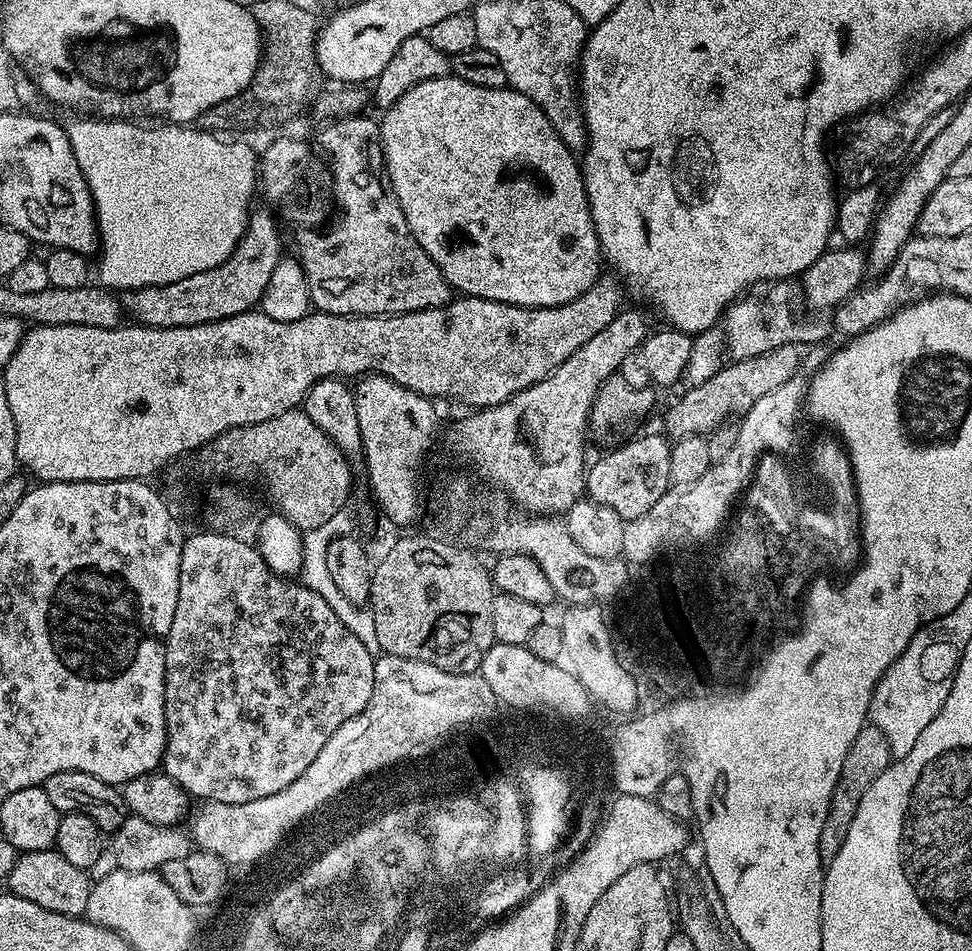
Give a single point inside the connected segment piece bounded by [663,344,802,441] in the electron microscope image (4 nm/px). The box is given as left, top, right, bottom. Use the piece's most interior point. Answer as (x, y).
(698, 411)

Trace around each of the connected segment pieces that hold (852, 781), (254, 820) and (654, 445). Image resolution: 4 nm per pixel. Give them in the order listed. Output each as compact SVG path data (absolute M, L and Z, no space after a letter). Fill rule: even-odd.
M870 722L865 723L858 738L854 738L850 754L846 754L846 762L842 766L842 774L834 790L834 798L830 798L830 810L826 814L826 826L822 826L820 839L820 856L824 861L834 859L838 850L842 850L842 842L846 842L846 834L850 831L850 822L854 822L854 814L858 814L858 802L862 802L862 794L870 790L870 782L874 782L878 774L885 772L893 759L890 742L886 742L886 734L882 734L878 726Z
M383 654L377 655L375 662L374 694L370 694L370 702L366 702L361 712L342 722L342 726L338 726L338 730L330 734L330 742L326 742L318 758L314 758L314 762L306 766L306 774L302 774L302 778L290 782L286 790L270 794L270 798L254 798L254 802L241 804L223 804L209 800L201 803L197 812L195 809L191 813L190 835L197 849L206 846L211 853L220 852L221 856L231 860L251 860L252 857L260 856L261 852L267 852L280 839L280 833L289 828L293 821L300 819L309 809L316 808L325 797L332 796L332 793L344 788L349 781L356 780L360 773L369 772L369 769L378 768L382 764L395 766L413 758L427 757L436 748L435 744L446 739L455 728L460 728L463 724L476 724L479 720L488 722L496 716L494 714L496 708L498 709L498 701L494 690L490 690L490 686L486 686L484 679L477 673L450 674L430 662Z
M663 435L660 436L640 436L598 457L593 464L591 461L586 472L587 499L608 506L625 522L646 514L646 510L650 510L650 506L654 506L654 502L658 502L658 498L662 498L672 484L672 444Z

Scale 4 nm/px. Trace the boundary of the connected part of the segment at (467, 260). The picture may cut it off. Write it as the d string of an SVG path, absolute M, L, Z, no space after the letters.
M449 74L442 78L430 78L426 82L418 82L418 86L406 90L406 94L402 94L402 98L398 98L398 102L394 102L394 106L386 109L381 116L384 117L379 117L378 123L380 126L380 141L384 147L384 165L388 171L388 177L392 183L394 194L402 206L402 214L406 214L406 222L410 226L414 238L418 238L418 246L422 246L422 250L426 250L426 254L430 254L430 258L434 258L434 262L440 267L442 274L457 293L464 296L480 296L483 300L493 300L494 302L502 302L503 304L516 304L519 308L557 308L574 298L578 298L583 292L588 292L592 289L592 285L600 279L602 275L602 269L600 269L600 264L602 265L600 239L594 230L594 222L590 214L588 195L584 189L584 173L581 161L578 159L577 153L573 149L568 148L563 138L556 133L554 126L546 118L546 114L542 114L542 110L538 110L538 106L534 106L534 102L530 102L530 98L526 98L526 94L515 92L511 86L503 88L474 86L474 82L466 82L462 78Z

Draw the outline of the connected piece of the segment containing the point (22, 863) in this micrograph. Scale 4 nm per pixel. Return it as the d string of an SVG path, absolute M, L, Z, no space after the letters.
M49 850L17 855L16 865L10 870L6 884L12 887L9 888L11 895L26 898L26 902L34 902L63 916L80 918L88 911L93 881L85 869L66 862L60 852Z

